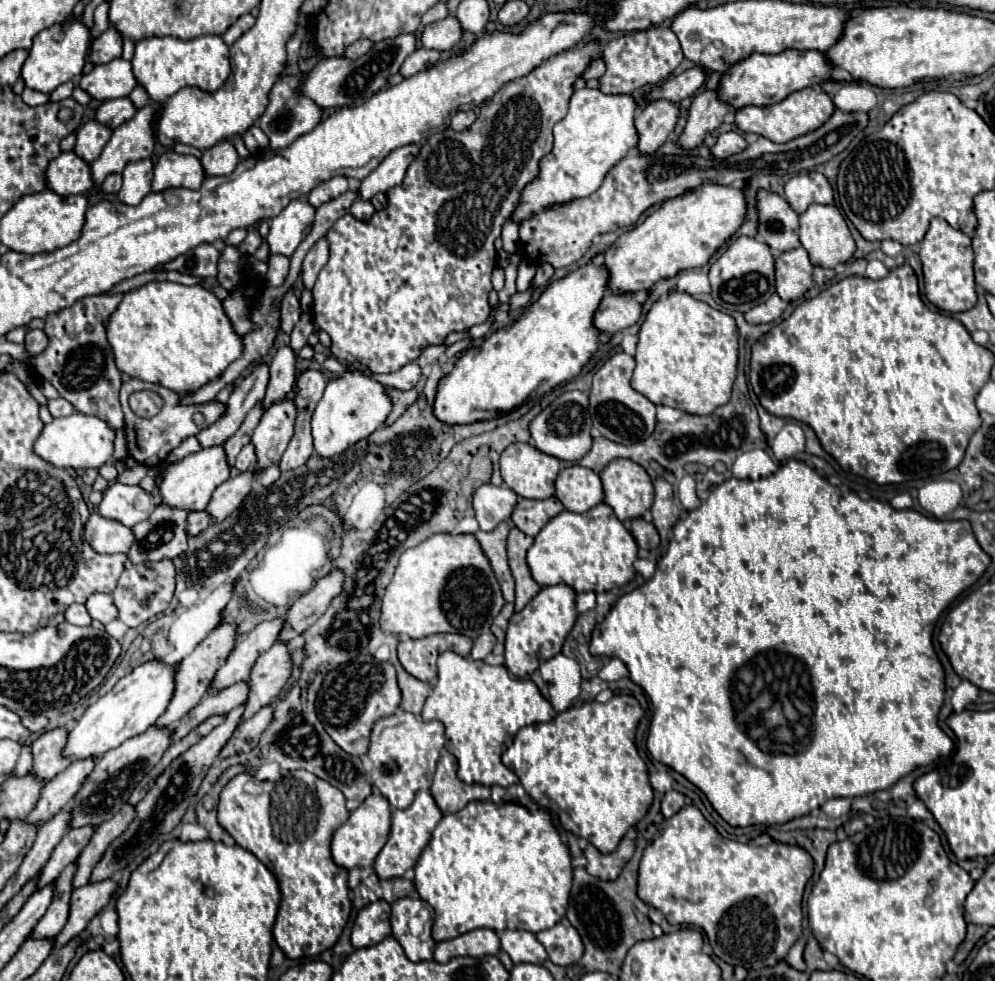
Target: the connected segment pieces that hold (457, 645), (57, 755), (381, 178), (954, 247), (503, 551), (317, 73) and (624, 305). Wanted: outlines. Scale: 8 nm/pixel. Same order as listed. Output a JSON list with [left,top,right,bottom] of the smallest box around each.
[[399,634,473,682],[33,728,71,780],[359,144,421,200],[921,218,977,312],[475,522,515,602],[299,34,417,108],[433,262,643,424]]

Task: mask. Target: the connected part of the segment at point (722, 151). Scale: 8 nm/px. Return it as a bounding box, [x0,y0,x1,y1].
[711,132,747,158]

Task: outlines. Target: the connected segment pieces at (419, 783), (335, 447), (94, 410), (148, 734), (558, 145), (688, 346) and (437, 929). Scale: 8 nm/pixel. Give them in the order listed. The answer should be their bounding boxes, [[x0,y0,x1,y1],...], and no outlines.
[[369,710,445,808],[313,370,393,458],[31,294,123,430],[67,726,173,828],[511,88,637,224],[631,292,739,414],[415,802,571,942]]

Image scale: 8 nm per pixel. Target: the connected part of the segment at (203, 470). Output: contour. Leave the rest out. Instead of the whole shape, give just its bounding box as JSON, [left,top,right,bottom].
[159,446,231,510]

